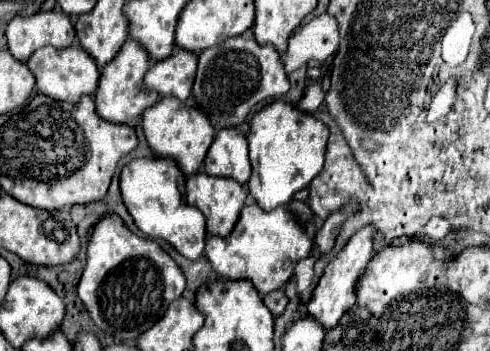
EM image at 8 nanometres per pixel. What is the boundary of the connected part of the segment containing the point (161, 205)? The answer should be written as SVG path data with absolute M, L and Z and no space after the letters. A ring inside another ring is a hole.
M137 158L121 170L121 196L129 214L139 230L149 238L161 238L169 242L179 254L189 260L197 260L205 248L205 216L189 204L185 204L185 176L177 164L169 158Z

